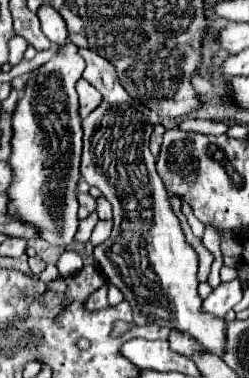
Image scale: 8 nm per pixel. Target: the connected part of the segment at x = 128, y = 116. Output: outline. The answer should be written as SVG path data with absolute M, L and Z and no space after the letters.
M79 49L87 61L85 79L103 95L101 105L83 119L83 161L81 173L89 185L101 189L113 205L111 237L95 247L95 261L133 307L135 325L159 325L193 335L207 351L223 355L225 321L201 313L197 293L197 253L187 245L179 219L171 209L167 189L155 171L155 157L149 151L153 123L149 109L141 107L121 87L115 67L101 55Z

